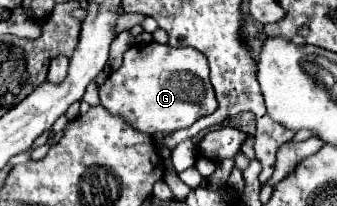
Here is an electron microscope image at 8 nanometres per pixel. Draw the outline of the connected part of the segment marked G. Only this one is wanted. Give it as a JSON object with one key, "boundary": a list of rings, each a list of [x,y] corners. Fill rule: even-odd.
{"boundary":[[[134,44],[120,70],[100,86],[100,102],[108,112],[124,116],[144,134],[168,134],[192,126],[198,118],[216,110],[216,96],[208,80],[206,58],[194,48],[172,48],[168,44]]]}

